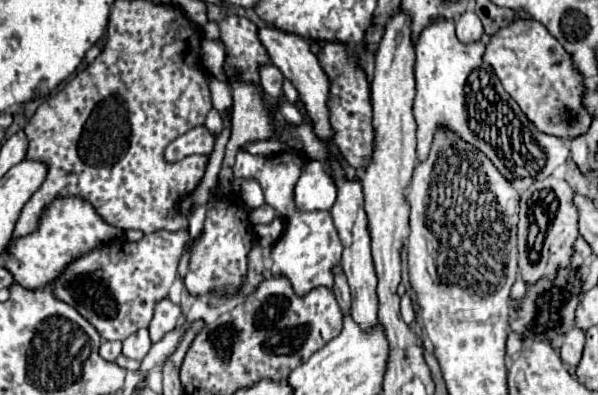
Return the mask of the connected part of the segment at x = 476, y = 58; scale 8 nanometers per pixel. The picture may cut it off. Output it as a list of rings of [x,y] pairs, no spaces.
[[[434,17],[424,31],[420,33],[416,41],[416,99],[414,99],[414,117],[418,123],[418,161],[426,159],[430,145],[432,145],[432,135],[436,131],[436,125],[446,125],[462,139],[472,143],[476,149],[484,151],[490,161],[502,171],[506,179],[518,189],[526,191],[534,181],[542,181],[552,175],[552,171],[560,165],[564,165],[570,157],[568,143],[562,143],[562,139],[554,139],[552,135],[542,135],[520,111],[518,103],[502,89],[502,83],[494,75],[492,67],[482,61],[484,55],[484,43],[462,43],[456,37],[454,31],[454,21],[446,17]]]

